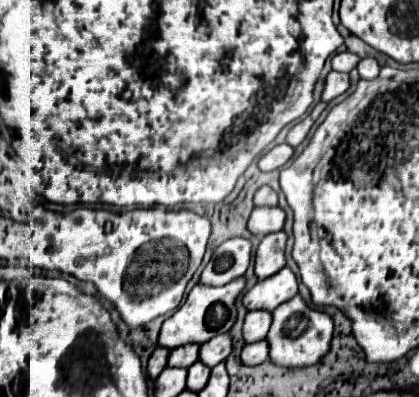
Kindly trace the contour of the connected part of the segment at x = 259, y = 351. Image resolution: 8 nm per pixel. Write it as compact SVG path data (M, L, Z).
M262 340L262 342L252 342L252 344L246 344L242 348L242 354L240 354L240 360L248 366L256 366L256 364L262 364L268 360L268 344Z

